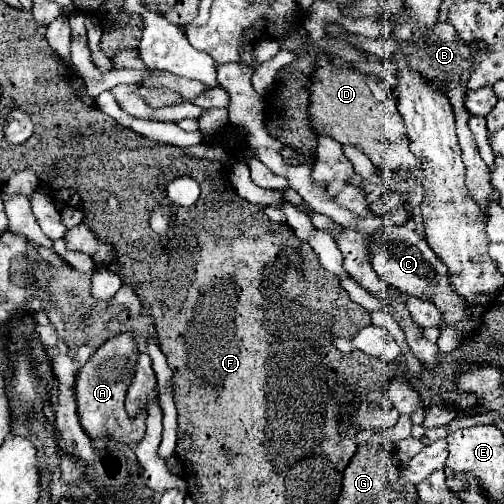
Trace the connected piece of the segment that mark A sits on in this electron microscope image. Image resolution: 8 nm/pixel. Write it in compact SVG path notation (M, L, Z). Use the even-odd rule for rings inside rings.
M123 332L107 340L103 346L99 346L97 352L87 360L87 364L77 374L75 380L77 414L81 426L93 438L103 438L105 434L111 434L113 440L133 444L133 442L141 442L141 438L145 436L145 416L131 420L125 412L125 394L129 384L133 382L135 364L139 356L139 350L135 346L137 346L135 332Z

